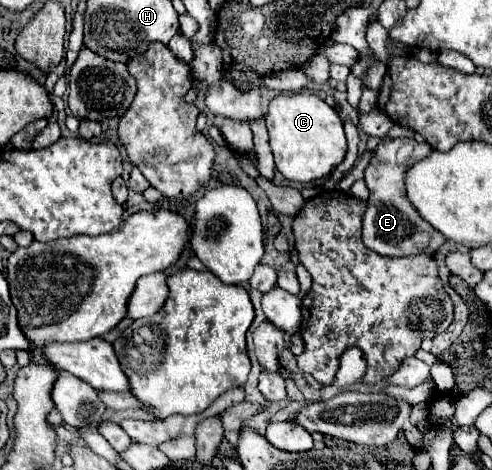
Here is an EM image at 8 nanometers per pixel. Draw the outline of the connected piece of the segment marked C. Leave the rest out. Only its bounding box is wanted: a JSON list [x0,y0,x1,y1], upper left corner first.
[265,94,347,184]

